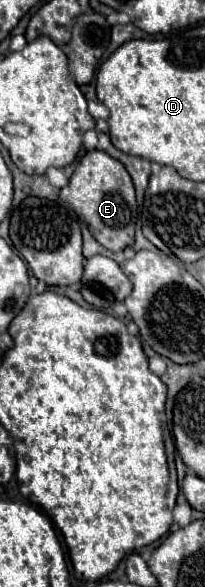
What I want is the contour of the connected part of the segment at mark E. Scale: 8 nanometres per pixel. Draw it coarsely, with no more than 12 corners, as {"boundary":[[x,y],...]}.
{"boundary":[[102,150],[78,162],[60,198],[108,250],[134,244],[136,196]]}

